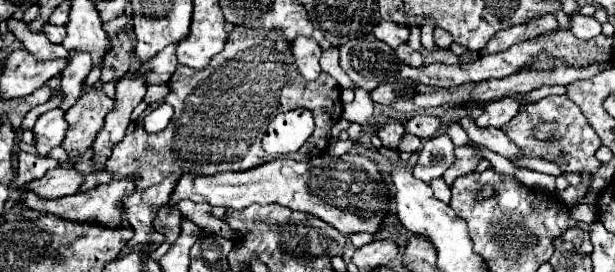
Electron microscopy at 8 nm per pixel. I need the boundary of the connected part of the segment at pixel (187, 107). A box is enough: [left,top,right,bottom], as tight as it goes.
[107,25,343,253]

